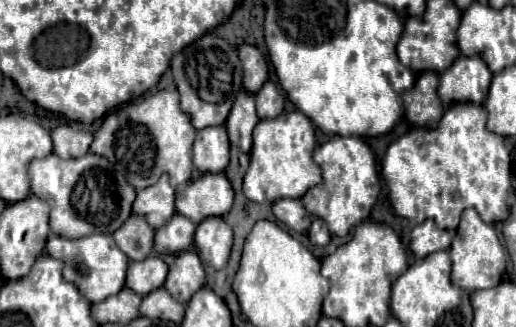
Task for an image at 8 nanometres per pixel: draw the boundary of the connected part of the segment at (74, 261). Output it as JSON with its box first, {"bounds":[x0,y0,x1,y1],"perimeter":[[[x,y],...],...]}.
{"bounds":[46,233,128,303],"perimeter":[[[94,233],[80,239],[64,239],[58,235],[50,235],[46,243],[46,253],[54,259],[64,261],[64,279],[74,283],[90,303],[104,301],[124,287],[128,257],[118,249],[112,235],[108,233]]]}

